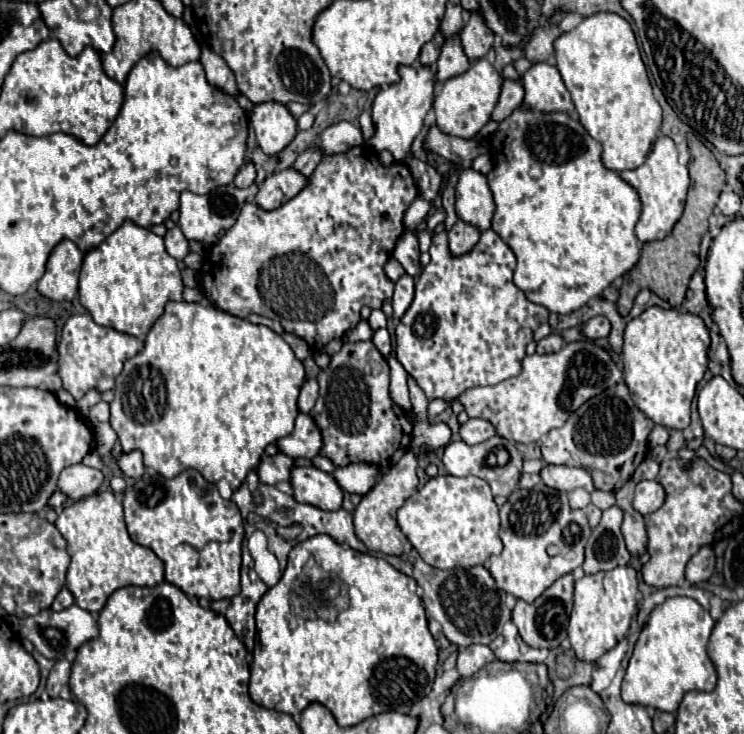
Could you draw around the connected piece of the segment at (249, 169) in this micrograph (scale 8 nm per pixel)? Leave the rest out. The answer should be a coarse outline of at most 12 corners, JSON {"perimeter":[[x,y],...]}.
{"perimeter":[[252,162],[244,164],[236,174],[234,184],[248,188],[256,180]]}

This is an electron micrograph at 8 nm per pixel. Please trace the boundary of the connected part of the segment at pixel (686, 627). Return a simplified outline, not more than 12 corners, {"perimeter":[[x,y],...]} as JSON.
{"perimeter":[[678,596],[650,612],[622,700],[676,712],[714,690],[712,616]]}

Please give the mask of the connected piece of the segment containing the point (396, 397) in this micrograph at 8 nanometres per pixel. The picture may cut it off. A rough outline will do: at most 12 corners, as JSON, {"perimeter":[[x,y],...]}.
{"perimeter":[[388,356],[390,396],[400,408],[412,408],[406,370]]}

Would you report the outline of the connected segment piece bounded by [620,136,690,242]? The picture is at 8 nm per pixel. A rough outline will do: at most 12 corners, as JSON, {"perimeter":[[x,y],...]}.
{"perimeter":[[672,138],[620,176],[636,188],[640,242],[662,240],[684,210],[688,168]]}

